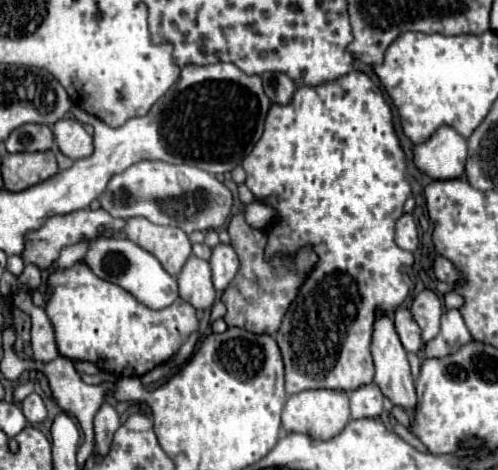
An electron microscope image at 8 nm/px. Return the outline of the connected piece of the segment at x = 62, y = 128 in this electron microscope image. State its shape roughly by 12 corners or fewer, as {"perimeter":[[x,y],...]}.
{"perimeter":[[76,119],[54,125],[58,149],[74,161],[90,157],[92,135]]}

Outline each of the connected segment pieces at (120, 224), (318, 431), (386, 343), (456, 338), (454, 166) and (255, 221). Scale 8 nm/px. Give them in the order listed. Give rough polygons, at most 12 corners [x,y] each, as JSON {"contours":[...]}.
{"contours":[[[104,209],[48,219],[28,235],[24,263],[46,269],[62,247],[124,229]],[[342,389],[290,395],[282,427],[334,437],[350,421]],[[376,309],[374,381],[394,405],[416,407],[414,379],[390,313]],[[458,309],[442,313],[440,333],[424,345],[424,357],[446,357],[468,343]],[[448,125],[414,145],[414,165],[430,179],[456,179],[466,139]],[[260,201],[246,207],[250,225],[266,227],[274,209]]]}

